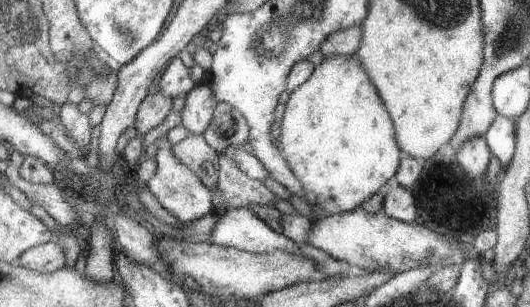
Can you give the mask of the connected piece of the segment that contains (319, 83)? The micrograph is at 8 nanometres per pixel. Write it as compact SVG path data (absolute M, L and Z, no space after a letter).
M357 52L349 56L324 57L315 67L313 76L290 93L281 122L281 149L302 182L314 222L319 215L326 217L356 210L361 203L382 192L384 183L397 174L404 158L392 116Z

